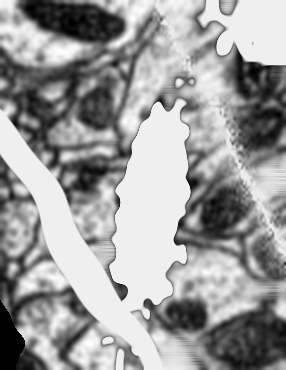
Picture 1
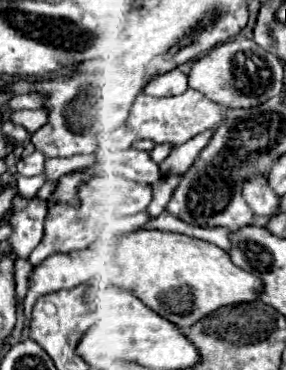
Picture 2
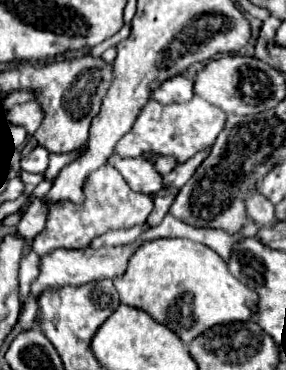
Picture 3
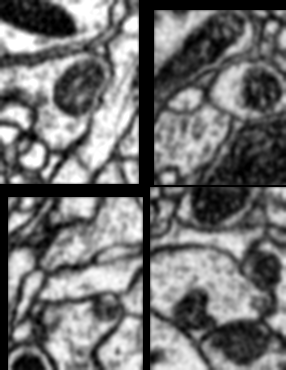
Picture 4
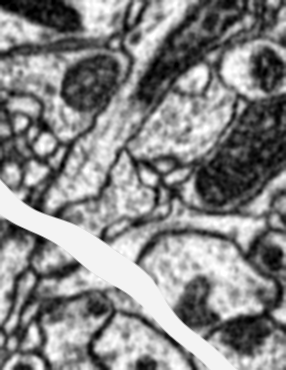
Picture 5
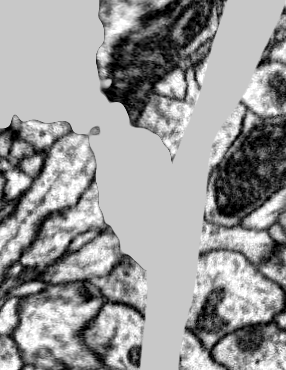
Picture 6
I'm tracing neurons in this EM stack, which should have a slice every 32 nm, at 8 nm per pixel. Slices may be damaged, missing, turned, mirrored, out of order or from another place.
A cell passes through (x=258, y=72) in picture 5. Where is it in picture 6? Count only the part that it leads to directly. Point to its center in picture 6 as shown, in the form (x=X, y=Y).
(x=272, y=90)

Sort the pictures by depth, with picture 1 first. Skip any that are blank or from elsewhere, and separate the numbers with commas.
1, 2, 3, 4, 5, 6

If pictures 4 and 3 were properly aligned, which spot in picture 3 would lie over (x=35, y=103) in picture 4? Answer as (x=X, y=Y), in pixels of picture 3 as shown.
(x=40, y=107)

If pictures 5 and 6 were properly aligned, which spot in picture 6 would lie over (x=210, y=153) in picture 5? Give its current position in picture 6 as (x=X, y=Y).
(x=222, y=164)

